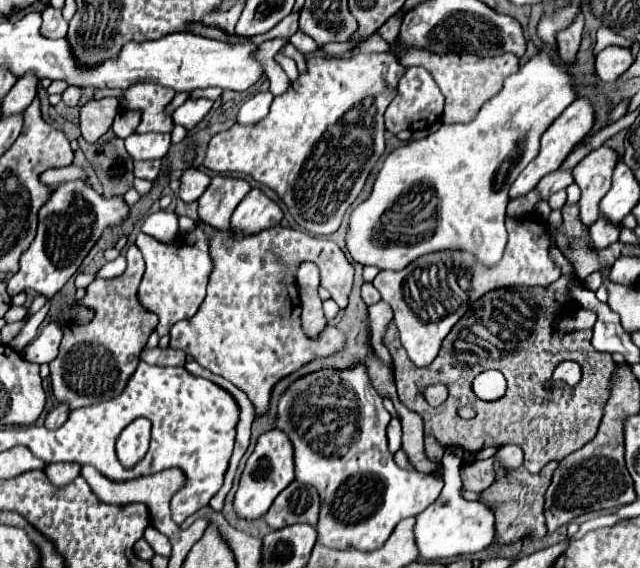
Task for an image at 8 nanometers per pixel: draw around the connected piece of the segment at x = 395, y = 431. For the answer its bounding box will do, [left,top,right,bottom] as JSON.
[387,418,401,454]

